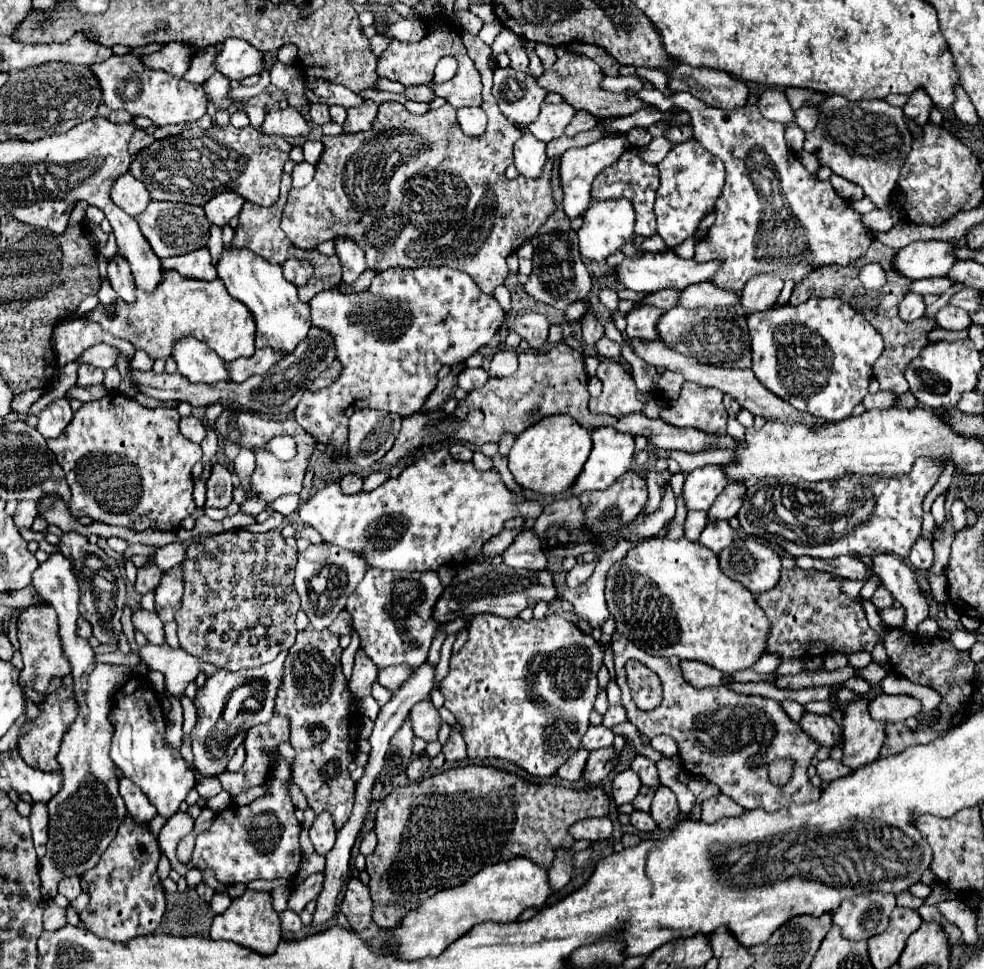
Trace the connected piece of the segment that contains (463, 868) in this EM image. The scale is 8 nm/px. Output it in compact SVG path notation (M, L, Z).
M471 765L449 769L419 783L397 787L379 803L375 815L377 849L367 857L373 921L381 929L395 929L401 925L407 911L417 909L437 891L457 887L479 873L483 867L499 861L527 857L533 863L549 869L555 857L555 849L569 849L575 843L569 835L569 827L573 823L589 817L605 817L607 813L609 797L603 789L573 791L567 787L535 785L493 767Z

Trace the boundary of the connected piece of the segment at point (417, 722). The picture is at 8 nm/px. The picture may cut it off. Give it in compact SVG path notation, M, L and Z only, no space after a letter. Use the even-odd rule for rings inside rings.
M429 699L413 705L413 709L409 713L409 719L411 719L413 731L415 731L417 737L421 737L423 741L437 741L441 717L439 717L437 709L433 707L433 703Z

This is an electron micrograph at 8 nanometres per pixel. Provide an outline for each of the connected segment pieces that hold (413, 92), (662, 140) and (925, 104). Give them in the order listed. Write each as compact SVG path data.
M407 87L405 97L411 101L425 101L427 103L433 99L433 93L427 87Z
M655 137L645 149L639 151L639 155L646 163L658 165L669 153L669 149L671 149L671 141L667 137Z
M915 91L913 95L909 95L909 101L903 107L903 115L911 121L915 121L917 125L925 125L929 121L929 111L931 111L933 103L929 103L927 93L923 91Z

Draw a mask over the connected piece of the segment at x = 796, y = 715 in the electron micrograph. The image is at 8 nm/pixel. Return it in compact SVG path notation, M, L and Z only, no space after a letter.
M783 701L781 705L783 705L785 713L787 713L793 721L797 721L797 723L801 721L801 717L803 717L803 713L805 713L803 705L799 705L799 703L795 703L795 701Z

